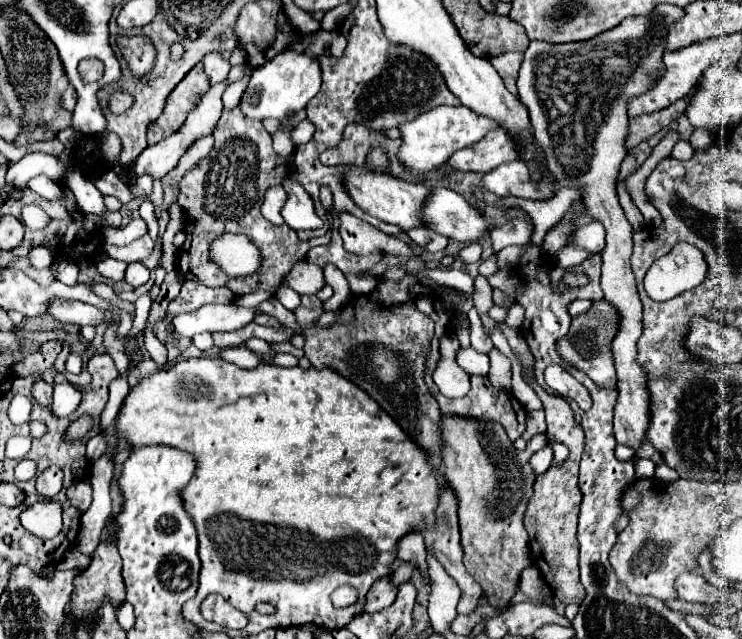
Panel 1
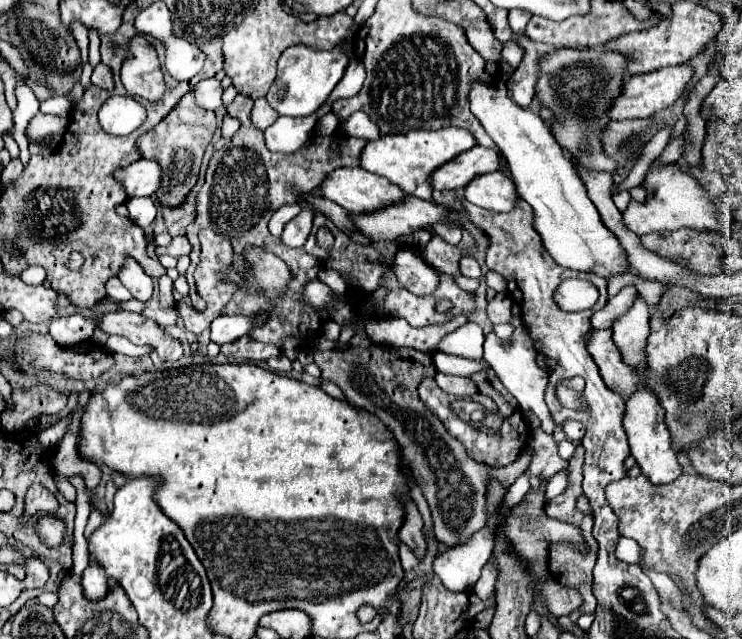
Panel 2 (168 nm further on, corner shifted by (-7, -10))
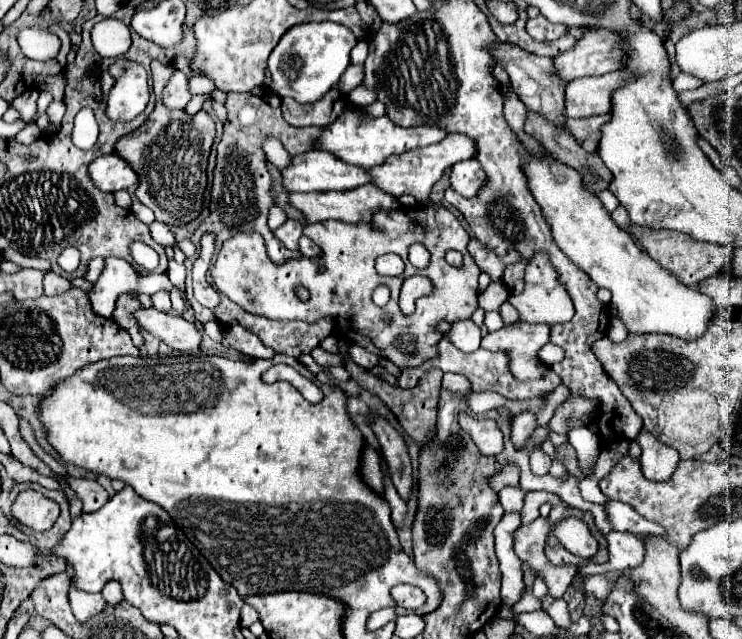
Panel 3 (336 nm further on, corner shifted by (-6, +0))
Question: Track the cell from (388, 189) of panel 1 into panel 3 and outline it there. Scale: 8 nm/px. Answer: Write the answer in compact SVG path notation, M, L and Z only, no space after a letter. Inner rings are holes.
M308 150L304 154L292 156L290 164L280 170L282 184L286 192L328 192L328 190L350 190L368 182L368 174L364 168L354 168L350 164L342 164L334 160L334 156L326 156L326 152Z

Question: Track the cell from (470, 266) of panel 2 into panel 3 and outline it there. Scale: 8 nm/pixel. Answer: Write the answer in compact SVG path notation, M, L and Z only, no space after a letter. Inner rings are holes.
M472 238L472 240L468 242L468 252L472 254L472 258L474 258L476 264L480 266L480 270L486 272L494 282L502 280L502 274L504 274L504 268L506 268L506 266L522 259L522 256L515 250L508 251L505 256L498 256L498 254L494 254L486 244L482 244L482 242L476 240L476 238Z

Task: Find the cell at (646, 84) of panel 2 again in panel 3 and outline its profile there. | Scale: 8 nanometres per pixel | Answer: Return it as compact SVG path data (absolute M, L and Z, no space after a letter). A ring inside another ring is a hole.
M608 72L606 76L584 76L582 80L570 80L564 86L568 118L586 118L610 112L610 94L622 86L628 78L626 72Z

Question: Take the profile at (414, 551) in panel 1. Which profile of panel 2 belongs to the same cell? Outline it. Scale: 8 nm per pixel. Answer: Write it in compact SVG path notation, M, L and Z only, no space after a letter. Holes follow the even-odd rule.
M405 500L405 522L399 530L399 538L403 544L407 544L413 554L423 560L425 554L427 554L427 540L423 536L423 520L417 512L417 506L413 500Z

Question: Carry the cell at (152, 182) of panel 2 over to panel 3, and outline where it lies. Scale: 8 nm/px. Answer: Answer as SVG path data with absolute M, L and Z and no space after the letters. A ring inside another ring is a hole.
M106 154L98 160L92 160L88 164L88 174L94 186L102 192L118 192L138 184L136 172L132 172L132 168L116 154Z

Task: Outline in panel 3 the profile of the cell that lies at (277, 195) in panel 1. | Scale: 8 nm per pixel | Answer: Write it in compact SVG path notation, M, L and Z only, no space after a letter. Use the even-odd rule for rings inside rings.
M272 206L272 208L270 208L270 214L268 214L268 228L270 228L270 230L276 230L276 228L282 226L284 222L286 222L284 210L278 208L278 206Z

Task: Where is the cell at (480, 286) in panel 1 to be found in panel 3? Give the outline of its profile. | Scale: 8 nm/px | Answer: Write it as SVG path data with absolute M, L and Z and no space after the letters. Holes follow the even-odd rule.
M504 302L504 304L500 306L500 314L502 314L504 324L514 324L514 322L518 322L518 320L520 320L520 318L518 318L516 308L514 308L510 302Z

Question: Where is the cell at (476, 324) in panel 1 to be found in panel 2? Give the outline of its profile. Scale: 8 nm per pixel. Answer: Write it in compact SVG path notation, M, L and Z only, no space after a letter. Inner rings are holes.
M519 326L515 328L515 334L511 340L499 340L495 336L495 332L489 332L485 336L485 346L483 346L483 358L489 362L489 366L495 370L497 378L503 382L503 386L515 396L519 408L523 412L533 412L539 420L541 420L541 428L547 432L547 434L553 434L553 420L549 418L549 410L547 410L547 404L543 400L543 392L545 392L545 386L547 386L547 378L549 378L549 372L539 368L535 358L537 358L537 352L533 348L533 342L527 334L527 328L525 326Z

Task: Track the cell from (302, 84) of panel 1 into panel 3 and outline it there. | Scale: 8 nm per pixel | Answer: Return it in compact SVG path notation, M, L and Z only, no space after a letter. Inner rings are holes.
M306 22L296 24L286 32L270 54L268 68L272 72L272 90L280 98L294 98L300 104L320 100L334 84L338 84L344 70L350 66L350 50L356 46L356 36L342 24L334 22Z

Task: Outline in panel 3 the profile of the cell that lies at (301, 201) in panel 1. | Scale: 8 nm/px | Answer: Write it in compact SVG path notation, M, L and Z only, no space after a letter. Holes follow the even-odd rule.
M286 220L274 234L276 238L290 250L298 250L298 240L302 236L302 224L296 222L296 220Z

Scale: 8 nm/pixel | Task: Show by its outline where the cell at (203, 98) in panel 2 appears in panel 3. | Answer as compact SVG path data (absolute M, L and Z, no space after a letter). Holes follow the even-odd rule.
M174 70L168 84L164 86L164 94L162 94L164 106L174 108L174 110L182 110L190 98L192 96L188 92L188 76L184 76L180 70Z

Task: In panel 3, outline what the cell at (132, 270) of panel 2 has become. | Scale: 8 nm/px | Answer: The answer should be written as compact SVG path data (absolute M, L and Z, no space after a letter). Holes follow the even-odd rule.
M106 258L102 280L98 280L92 290L88 292L88 298L92 302L92 308L98 316L110 318L114 312L114 300L118 294L124 292L138 292L138 294L156 294L160 290L172 292L172 282L164 274L140 274L136 268L120 258Z

